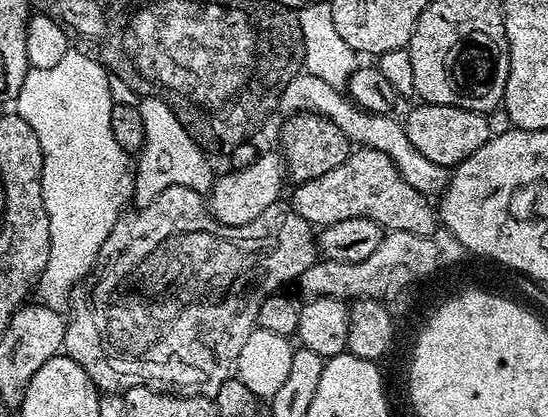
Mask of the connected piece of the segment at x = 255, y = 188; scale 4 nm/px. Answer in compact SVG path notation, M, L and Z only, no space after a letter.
M261 151L252 164L237 167L236 172L228 172L225 176L217 175L206 196L206 207L219 225L224 224L236 230L244 230L255 225L255 218L271 203L279 201L280 187L286 184L286 169L279 151Z

